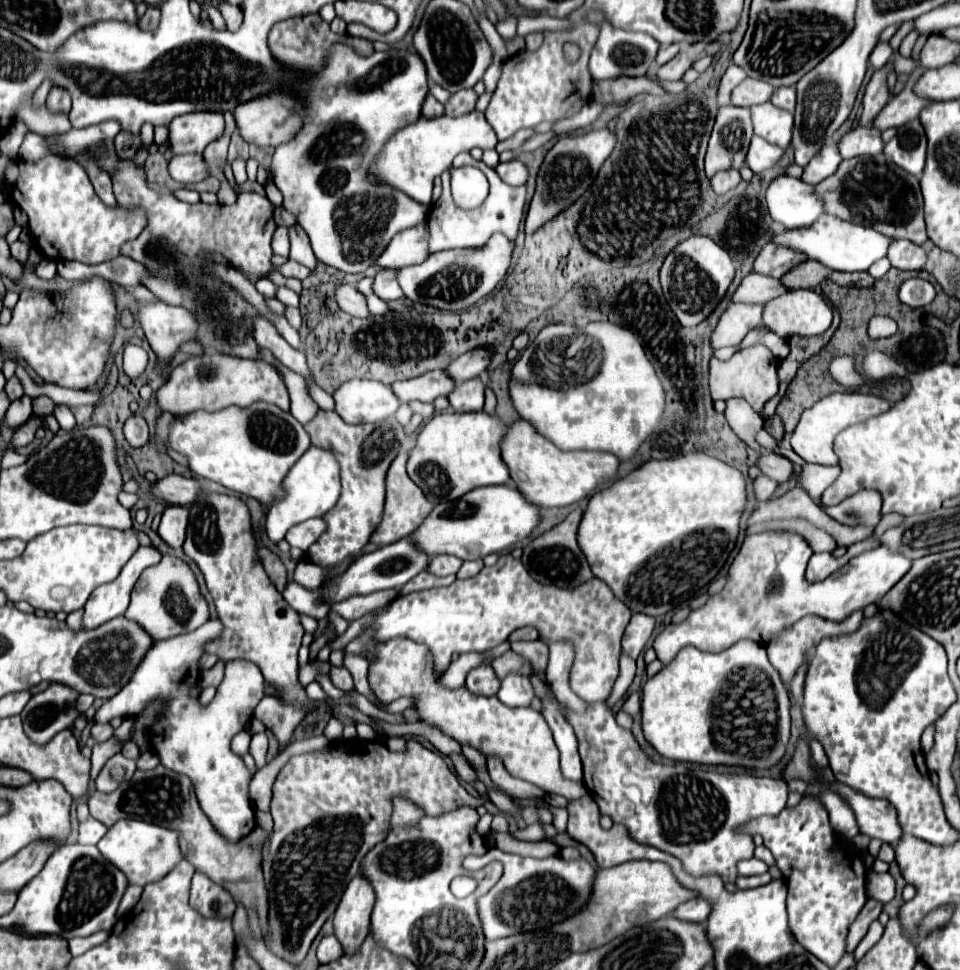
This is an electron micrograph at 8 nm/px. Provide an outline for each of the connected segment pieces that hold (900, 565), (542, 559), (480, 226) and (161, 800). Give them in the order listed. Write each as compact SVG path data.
M767 530L747 536L729 568L725 588L711 596L705 606L693 610L687 620L667 626L655 638L653 648L657 646L657 658L661 664L671 664L677 652L685 646L695 646L703 652L723 652L741 638L767 644L775 632L781 632L807 614L839 622L853 610L863 610L867 604L879 602L913 564L913 560L901 552L891 550L889 546L877 546L851 558L843 568L839 568L839 572L831 574L831 578L809 584L804 575L812 554L807 540L795 532Z
M573 510L561 524L557 524L553 530L541 534L529 546L525 546L523 566L529 570L533 580L537 580L539 584L549 584L551 582L559 588L573 590L573 588L581 586L583 582L595 578L593 572L589 570L589 564L585 562L585 554L581 552L581 548L577 544L577 530L579 530L581 516L583 516L581 510Z
M461 152L455 156L453 166L477 166L489 180L491 190L489 196L485 200L485 204L479 210L461 210L455 206L453 198L451 198L451 188L449 188L449 172L443 172L443 194L441 198L435 202L435 208L429 210L429 218L427 218L427 226L429 226L429 252L437 252L437 250L451 250L451 248L479 248L483 244L487 244L487 240L493 234L503 234L509 240L515 240L517 230L519 230L519 222L523 218L523 206L525 206L525 186L509 186L503 184L503 180L497 176L497 172L493 168L489 168L483 160L475 160L471 158L469 152Z
M157 766L153 770L137 770L131 780L123 782L113 792L99 792L91 790L87 796L89 812L95 820L103 822L105 826L113 826L121 818L133 818L151 822L169 830L179 832L179 844L183 848L185 858L203 874L207 874L211 880L223 884L235 900L239 900L245 908L255 906L259 912L259 922L263 928L263 934L267 930L267 898L265 898L265 884L263 884L263 872L261 872L261 856L251 846L257 842L263 842L263 830L255 828L249 840L245 842L229 842L225 840L209 822L205 812L199 808L193 782L177 774L165 766Z

